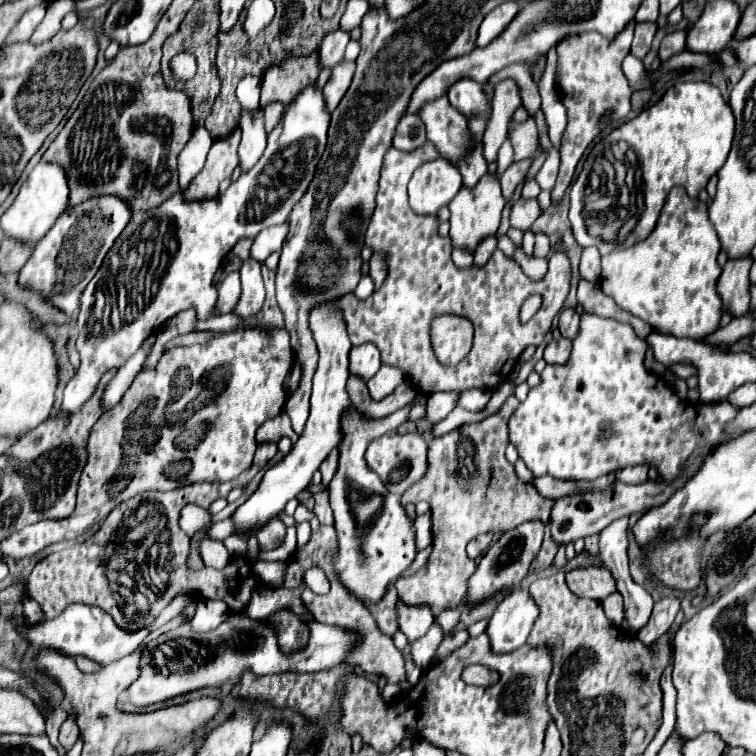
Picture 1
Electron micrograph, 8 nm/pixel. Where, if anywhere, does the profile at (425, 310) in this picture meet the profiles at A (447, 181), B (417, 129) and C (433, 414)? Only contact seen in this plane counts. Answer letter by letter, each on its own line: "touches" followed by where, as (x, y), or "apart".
A: touches (418, 213)
B: touches (409, 150)
C: touches (443, 391)

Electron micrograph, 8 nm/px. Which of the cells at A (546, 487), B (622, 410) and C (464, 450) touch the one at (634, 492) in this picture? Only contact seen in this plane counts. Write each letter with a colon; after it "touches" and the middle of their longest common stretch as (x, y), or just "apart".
A: touches (567, 494)
B: touches (684, 469)
C: touches (551, 510)

